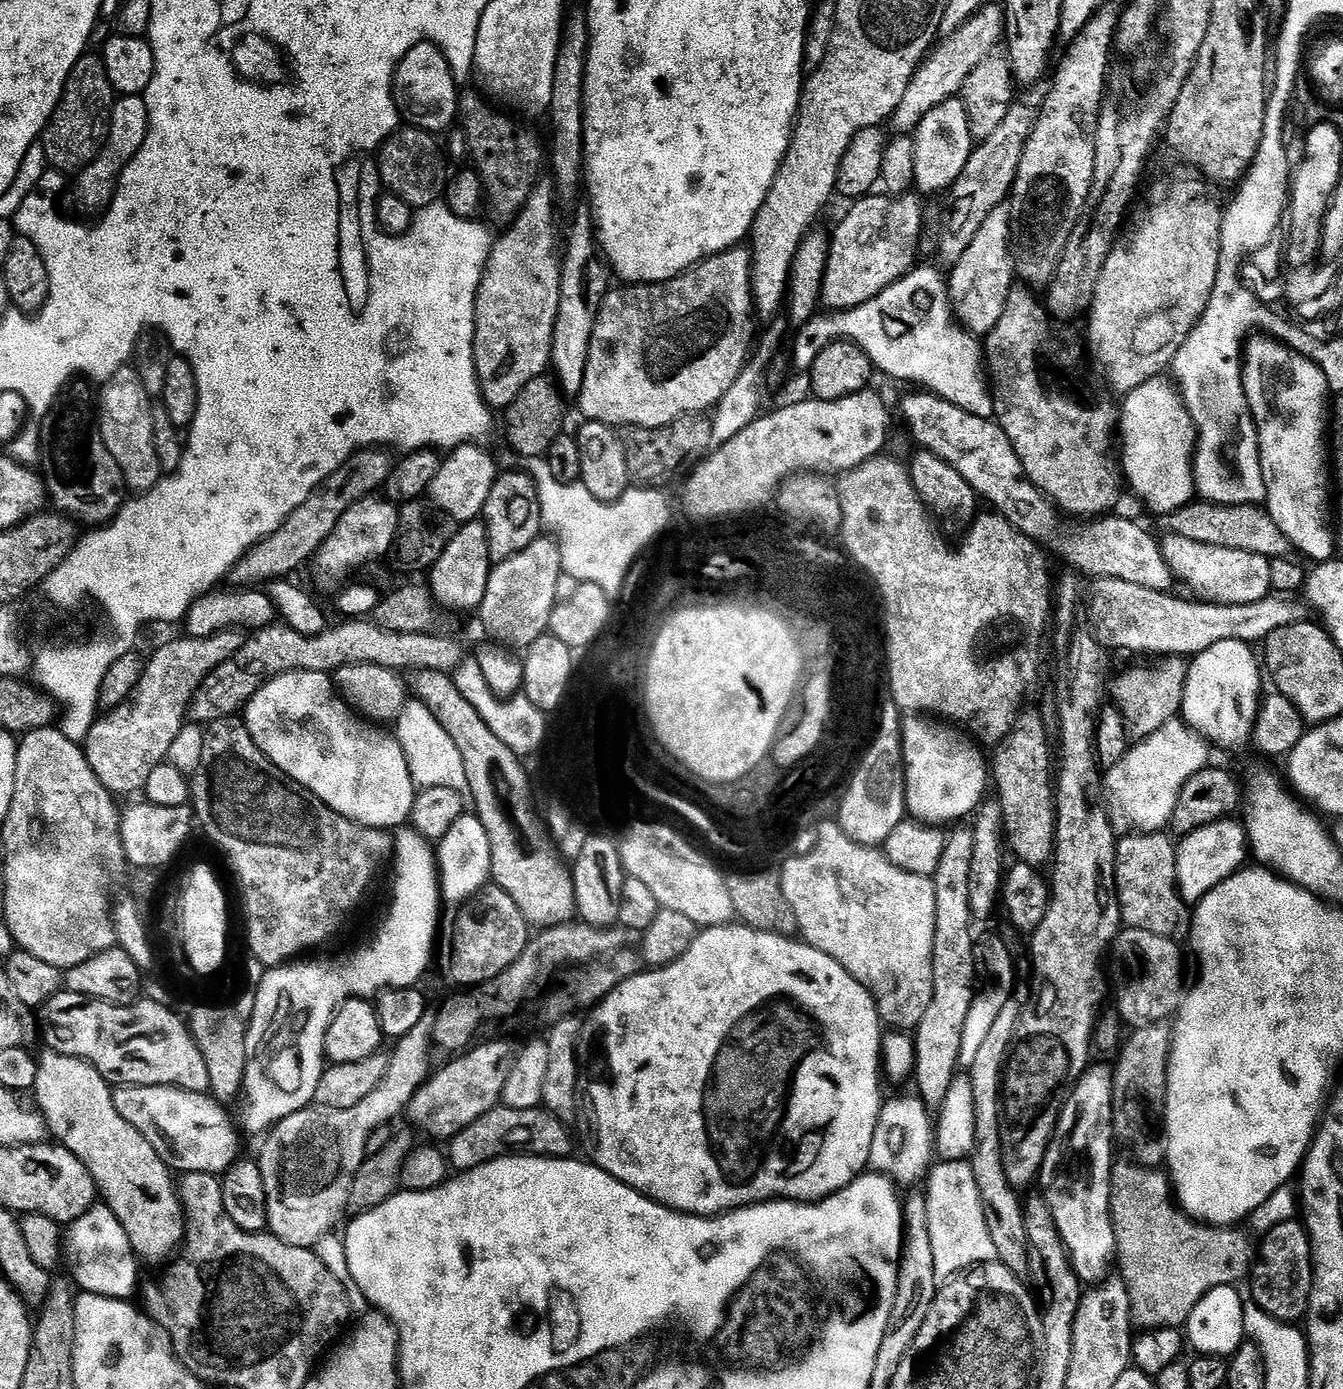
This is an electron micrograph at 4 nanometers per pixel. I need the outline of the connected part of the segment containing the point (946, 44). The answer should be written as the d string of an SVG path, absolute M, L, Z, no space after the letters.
M985 3L983 9L971 16L954 34L943 37L928 53L919 70L914 74L910 86L906 86L906 95L894 110L890 127L896 134L915 133L916 127L942 102L959 97L964 91L966 78L974 71L974 66L997 51L996 43L1001 43L1006 32L1006 13L999 3Z

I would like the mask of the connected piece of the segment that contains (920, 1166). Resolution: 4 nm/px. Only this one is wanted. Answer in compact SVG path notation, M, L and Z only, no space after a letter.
M919 1097L890 1101L887 1099L881 1107L874 1142L871 1143L869 1160L871 1171L877 1175L890 1177L898 1184L899 1182L910 1184L929 1171L933 1158L934 1126L928 1109L921 1103Z

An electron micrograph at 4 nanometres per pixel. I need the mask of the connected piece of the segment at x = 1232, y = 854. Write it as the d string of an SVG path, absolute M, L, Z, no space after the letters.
M1223 818L1202 826L1176 844L1176 886L1185 905L1195 906L1226 878L1241 871L1249 859L1248 836L1239 823Z

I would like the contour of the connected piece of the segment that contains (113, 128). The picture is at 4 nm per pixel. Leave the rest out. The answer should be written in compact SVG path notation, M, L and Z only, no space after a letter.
M120 96L112 106L112 122L108 126L108 139L104 148L94 158L94 162L80 171L75 177L76 200L84 208L97 214L103 213L116 196L116 187L120 185L120 175L126 166L142 150L148 133L148 111L143 96Z

